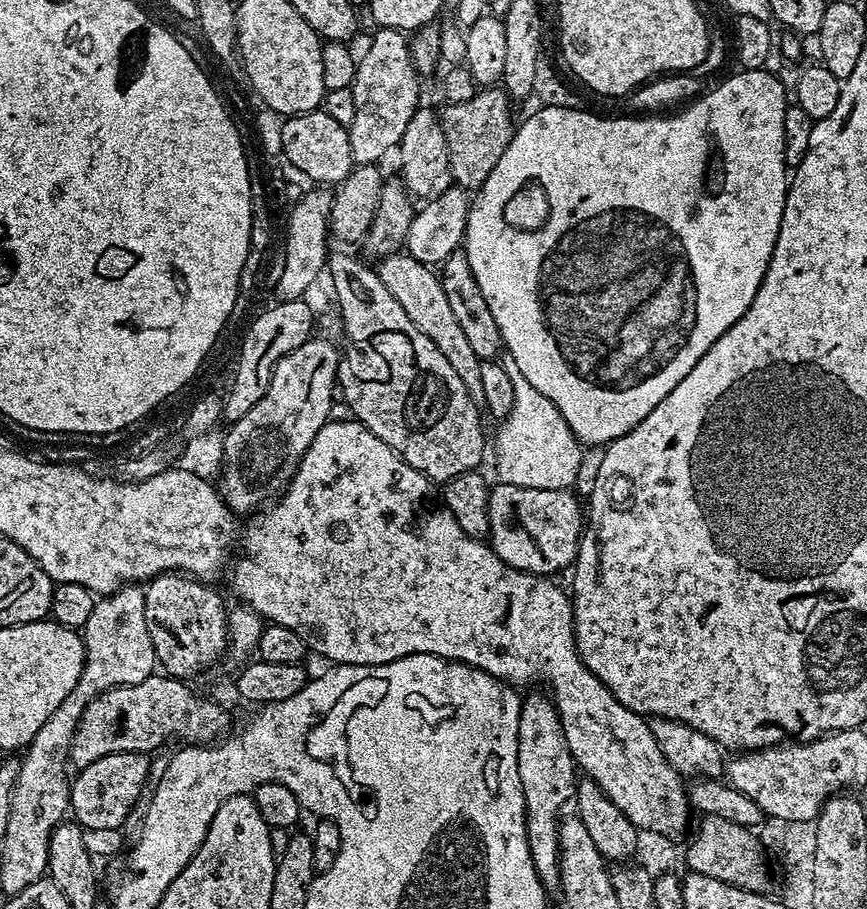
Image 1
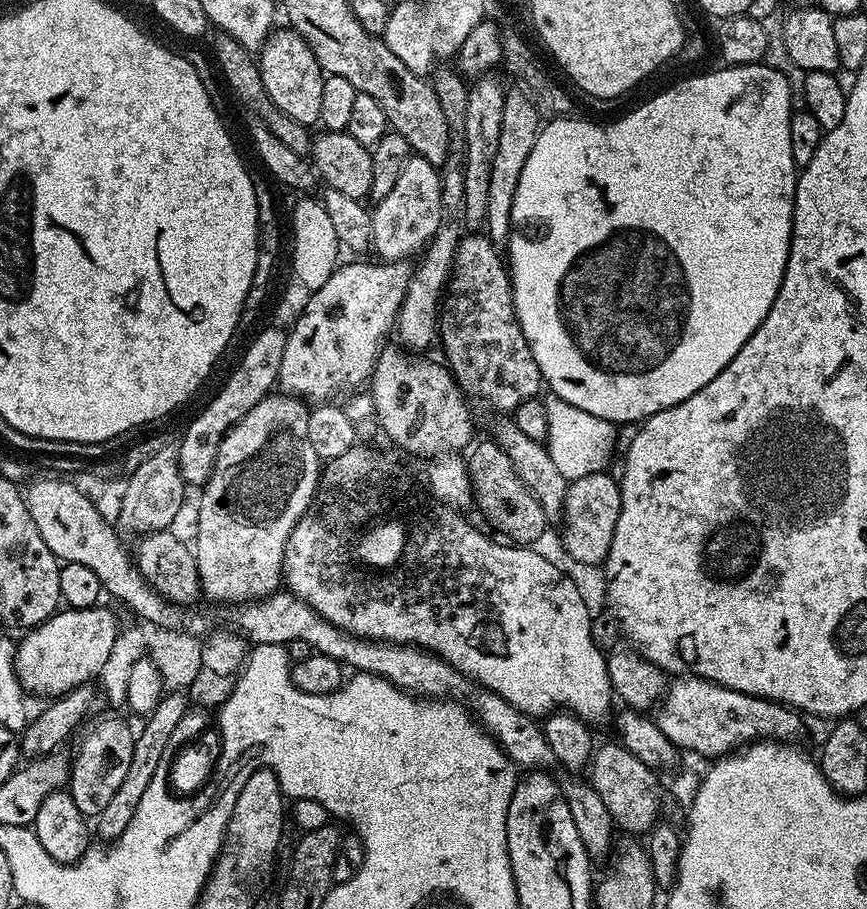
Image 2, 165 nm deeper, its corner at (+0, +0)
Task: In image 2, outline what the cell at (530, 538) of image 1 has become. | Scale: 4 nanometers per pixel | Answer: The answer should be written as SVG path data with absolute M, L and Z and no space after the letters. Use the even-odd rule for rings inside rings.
M607 471L586 474L586 478L571 481L568 492L565 494L564 510L562 517L562 537L568 552L582 563L603 565L608 557L610 542L614 542L614 528L618 526L618 514L622 510L620 485L615 475L608 476Z

